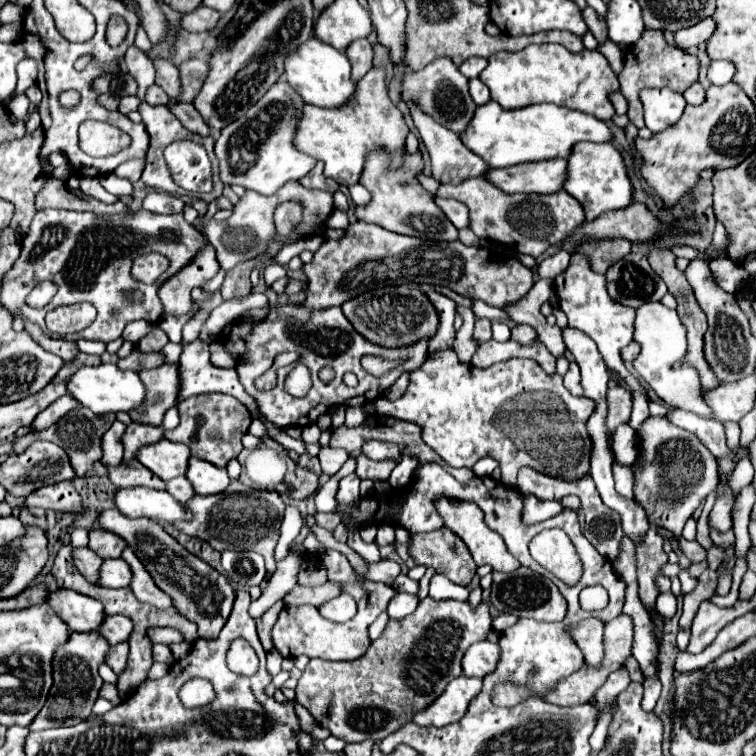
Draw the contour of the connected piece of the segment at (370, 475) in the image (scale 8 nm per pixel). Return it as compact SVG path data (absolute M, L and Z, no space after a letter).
M364 454L356 458L355 472L360 476L360 480L366 480L366 478L368 478L368 480L374 480L374 482L378 482L378 480L388 480L392 468L394 468L394 462L390 462L390 460L374 462L374 460L366 458Z

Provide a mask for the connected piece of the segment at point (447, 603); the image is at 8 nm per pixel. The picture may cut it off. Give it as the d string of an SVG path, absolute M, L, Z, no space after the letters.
M426 598L418 604L412 616L404 620L388 620L386 630L378 640L374 640L360 660L348 662L328 662L328 660L310 660L304 674L298 680L296 700L312 712L320 726L328 728L332 736L346 742L362 742L366 738L380 740L396 732L400 726L408 724L412 716L432 704L448 686L448 682L462 674L460 660L466 648L472 642L486 638L492 628L492 618L486 604L480 604L478 610L470 610L466 602L458 600L434 600Z

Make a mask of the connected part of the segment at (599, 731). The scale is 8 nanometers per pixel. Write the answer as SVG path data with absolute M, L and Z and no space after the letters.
M612 708L600 718L600 722L596 724L596 730L592 732L592 736L590 736L590 746L592 746L592 752L596 754L596 752L600 752L602 750L602 746L604 746L604 740L606 740L606 730L608 730L608 722L610 722L610 716L612 716Z

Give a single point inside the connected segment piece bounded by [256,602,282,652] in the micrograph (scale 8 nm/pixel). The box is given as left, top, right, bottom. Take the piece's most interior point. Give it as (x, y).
(265, 623)

